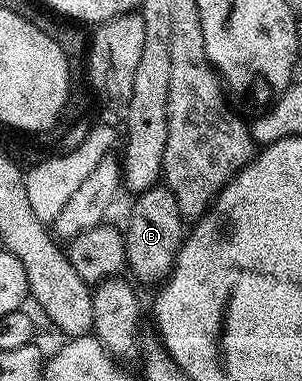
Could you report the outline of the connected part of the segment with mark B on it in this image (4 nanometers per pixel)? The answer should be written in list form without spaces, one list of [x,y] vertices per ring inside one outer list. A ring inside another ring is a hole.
[[[158,183],[153,188],[136,194],[134,201],[137,202],[129,213],[129,222],[123,225],[127,269],[143,284],[156,286],[164,282],[173,270],[173,265],[177,262],[177,253],[187,233],[187,225],[175,203],[175,195],[166,189],[164,184]]]

